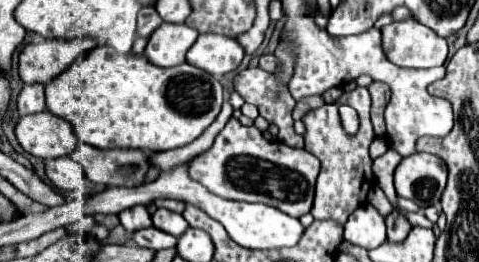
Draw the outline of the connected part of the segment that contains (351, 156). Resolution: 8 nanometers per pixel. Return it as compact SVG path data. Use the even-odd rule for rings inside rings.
M355 88L351 92L343 92L343 96L337 102L311 110L303 118L307 126L305 150L315 154L321 162L321 172L319 172L317 190L315 190L315 204L311 210L315 220L335 220L337 224L343 226L349 214L355 212L367 200L367 192L371 190L371 184L373 184L369 144L375 140L375 132L369 120L369 108L371 108L371 98L367 88ZM341 104L353 106L359 114L359 130L353 136L345 134L341 126L341 118L339 118Z

